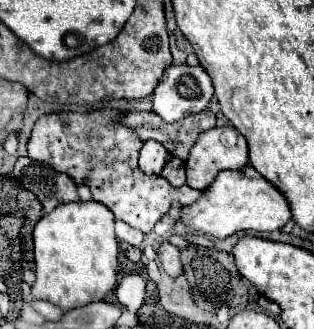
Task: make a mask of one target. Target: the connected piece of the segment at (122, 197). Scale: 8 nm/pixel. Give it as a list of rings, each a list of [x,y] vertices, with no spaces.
[[[105,109],[105,111],[91,111],[91,113],[49,113],[43,115],[31,133],[29,139],[29,157],[41,163],[49,163],[55,171],[69,175],[77,185],[85,183],[91,193],[93,199],[103,203],[105,207],[109,207],[113,211],[113,215],[121,221],[125,221],[127,225],[131,225],[133,229],[139,229],[143,233],[151,233],[155,223],[169,211],[171,201],[177,201],[181,205],[193,205],[203,191],[195,191],[189,185],[181,185],[181,187],[173,187],[167,179],[163,177],[151,177],[139,171],[137,167],[137,155],[139,149],[143,147],[143,141],[139,139],[139,135],[127,127],[125,123],[119,123],[119,117],[123,113],[117,109]]]

